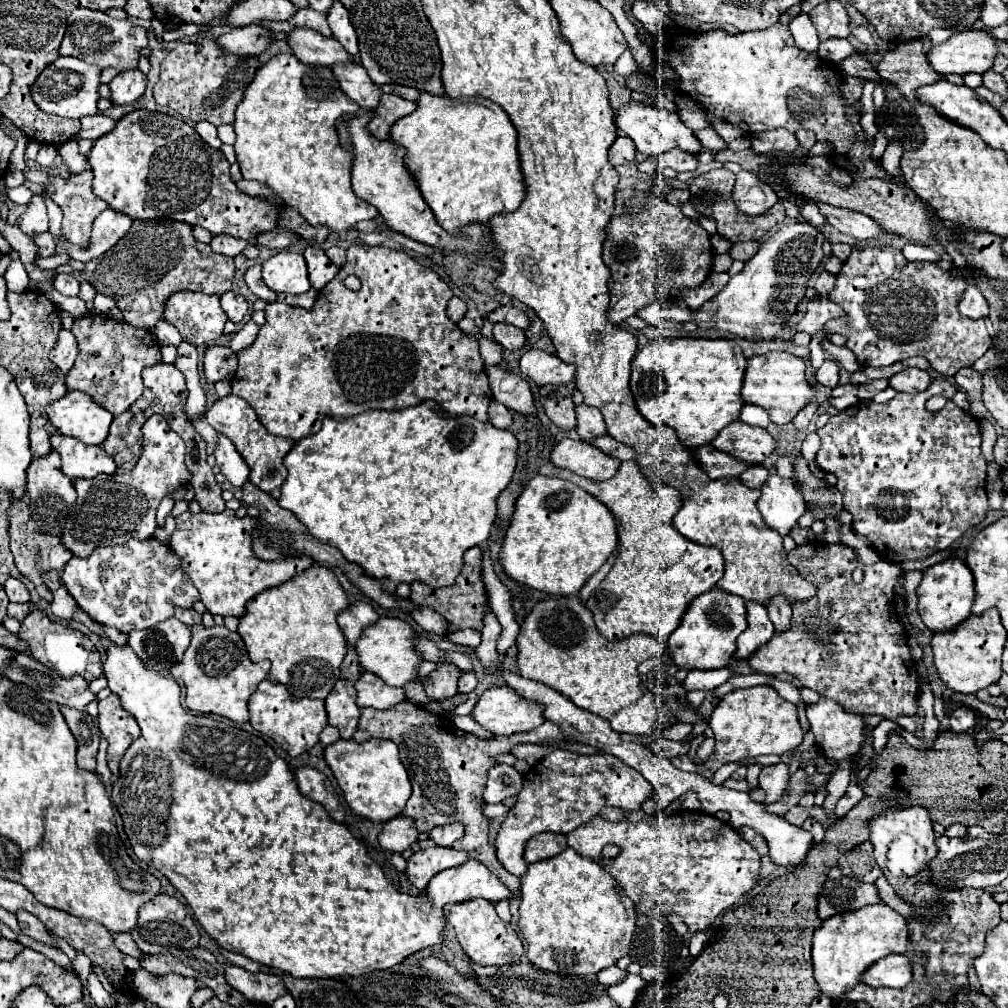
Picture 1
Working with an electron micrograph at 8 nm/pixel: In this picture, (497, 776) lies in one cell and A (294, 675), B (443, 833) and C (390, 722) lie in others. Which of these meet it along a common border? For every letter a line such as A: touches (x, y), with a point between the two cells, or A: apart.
A: apart
B: apart
C: touches (485, 782)

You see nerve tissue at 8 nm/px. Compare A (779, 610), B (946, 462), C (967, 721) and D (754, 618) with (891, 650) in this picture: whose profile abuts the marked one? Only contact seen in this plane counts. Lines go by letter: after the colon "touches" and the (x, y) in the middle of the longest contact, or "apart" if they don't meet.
A: touches (790, 621)
B: touches (890, 561)
C: apart
D: touches (761, 646)

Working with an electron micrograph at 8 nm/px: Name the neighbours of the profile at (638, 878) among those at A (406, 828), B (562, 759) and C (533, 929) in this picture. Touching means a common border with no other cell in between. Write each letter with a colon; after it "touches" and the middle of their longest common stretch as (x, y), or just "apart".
A: apart
B: touches (582, 824)
C: touches (609, 873)

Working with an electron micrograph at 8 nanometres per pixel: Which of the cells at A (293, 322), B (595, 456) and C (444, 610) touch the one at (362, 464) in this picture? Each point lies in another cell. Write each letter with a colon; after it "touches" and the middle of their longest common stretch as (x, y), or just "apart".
A: touches (393, 409)
B: apart
C: touches (455, 576)

